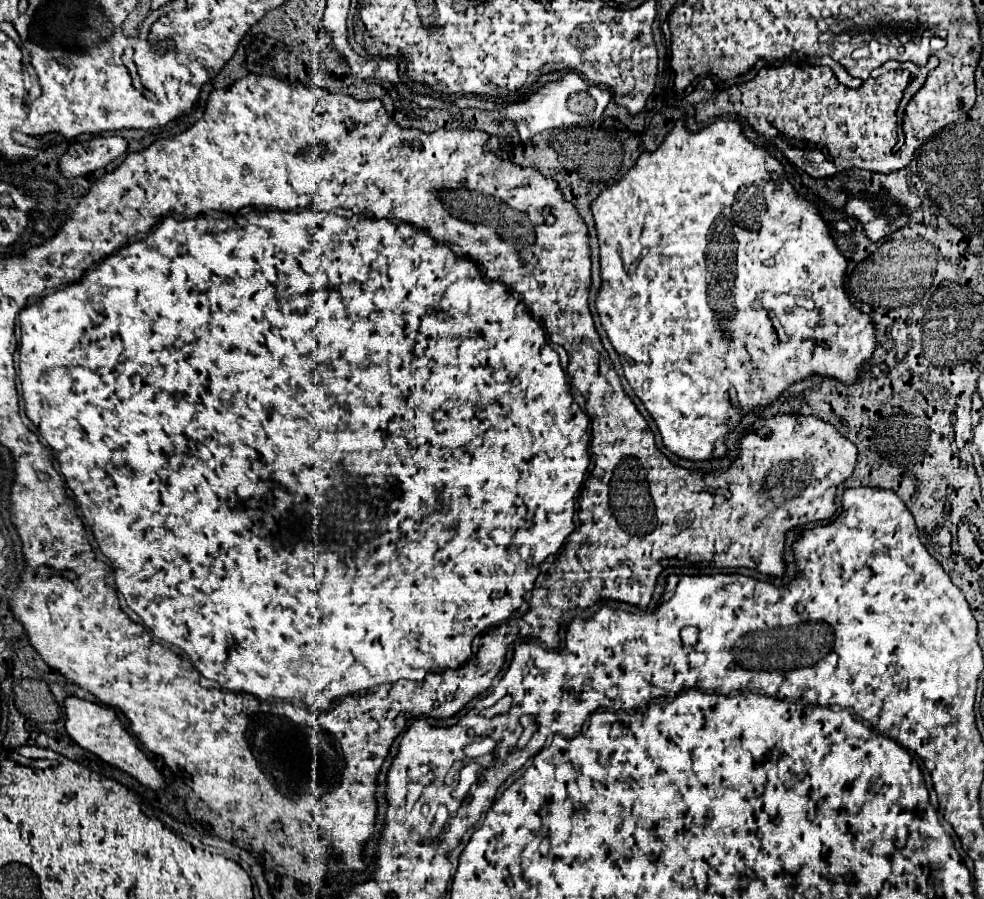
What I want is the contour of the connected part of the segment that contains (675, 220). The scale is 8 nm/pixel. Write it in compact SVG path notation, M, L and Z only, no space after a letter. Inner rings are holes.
M678 120L666 140L654 152L644 152L636 160L636 164L616 182L614 186L602 190L596 200L592 200L590 210L596 220L596 232L600 240L600 266L602 266L602 290L596 300L596 308L600 314L600 322L612 342L614 350L620 356L624 376L628 384L634 388L634 394L642 400L650 416L654 418L664 446L680 458L686 460L714 460L726 458L726 436L738 426L738 422L750 414L758 412L770 404L774 404L788 386L808 378L810 374L820 374L824 378L836 378L842 384L856 384L862 376L862 366L874 354L878 340L874 322L868 314L860 312L844 290L844 274L846 274L846 258L840 254L836 242L830 236L830 226L820 216L818 208L796 194L794 186L788 182L782 164L766 152L766 148L748 140L742 132L742 124L738 120L716 120L704 126L700 132L690 132L684 120ZM778 310L778 320L786 332L790 332L788 342L780 342L776 330L772 326L770 312Z

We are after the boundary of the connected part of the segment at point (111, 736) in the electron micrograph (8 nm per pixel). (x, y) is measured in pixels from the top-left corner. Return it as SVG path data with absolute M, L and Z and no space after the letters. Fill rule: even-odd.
M68 696L64 700L64 714L66 714L66 732L68 736L82 748L90 750L104 762L120 768L122 772L130 774L134 780L138 780L142 786L148 786L154 792L164 790L164 778L156 770L156 766L146 758L146 754L136 746L132 736L122 728L122 722L118 720L116 712L108 706L100 706L96 702L88 702L76 696Z

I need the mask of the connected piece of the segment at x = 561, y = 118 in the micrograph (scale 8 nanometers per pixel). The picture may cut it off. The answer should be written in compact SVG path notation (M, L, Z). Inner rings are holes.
M568 72L562 80L544 84L526 102L508 104L504 108L504 114L516 122L518 132L520 132L520 140L526 142L532 136L544 132L544 130L550 130L550 128L568 128L568 126L578 126L578 124L580 126L590 124L602 116L608 102L610 102L608 90L582 80L582 76L578 76L576 72Z

